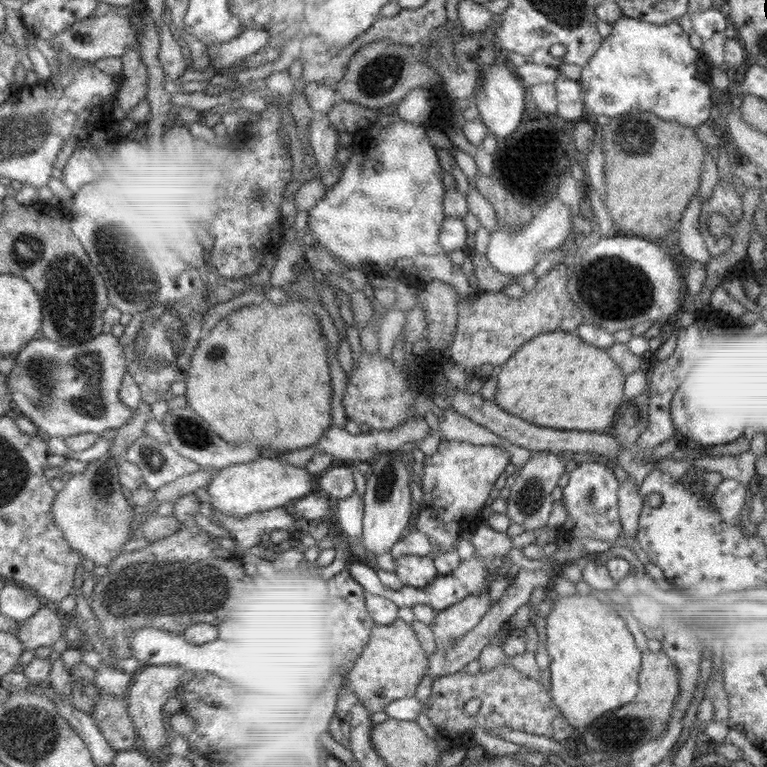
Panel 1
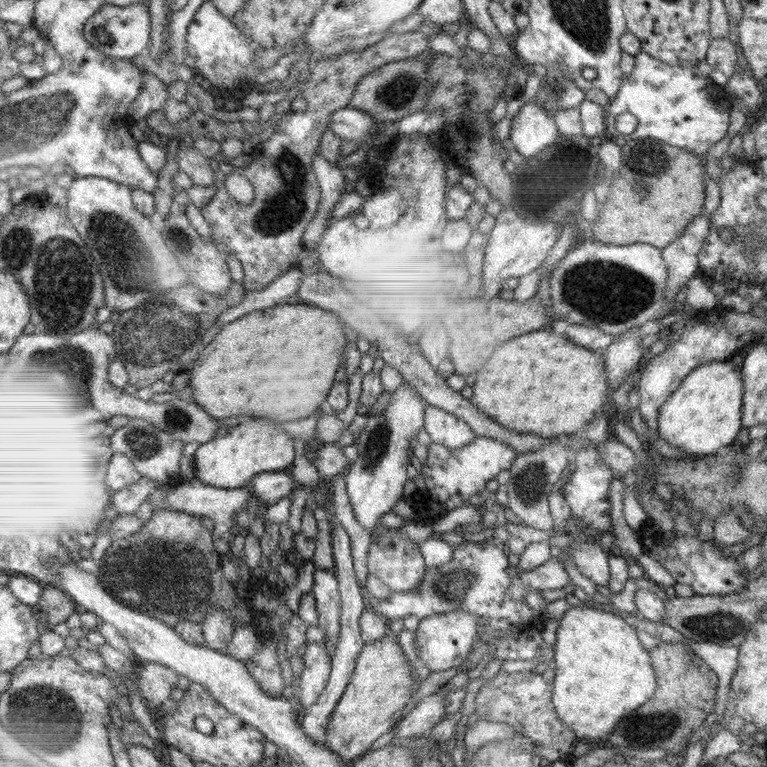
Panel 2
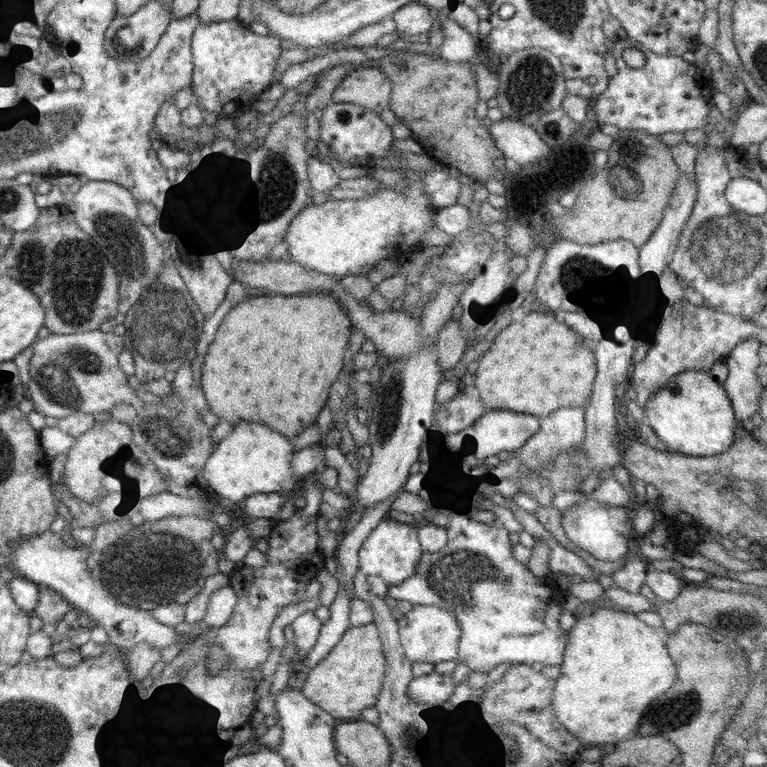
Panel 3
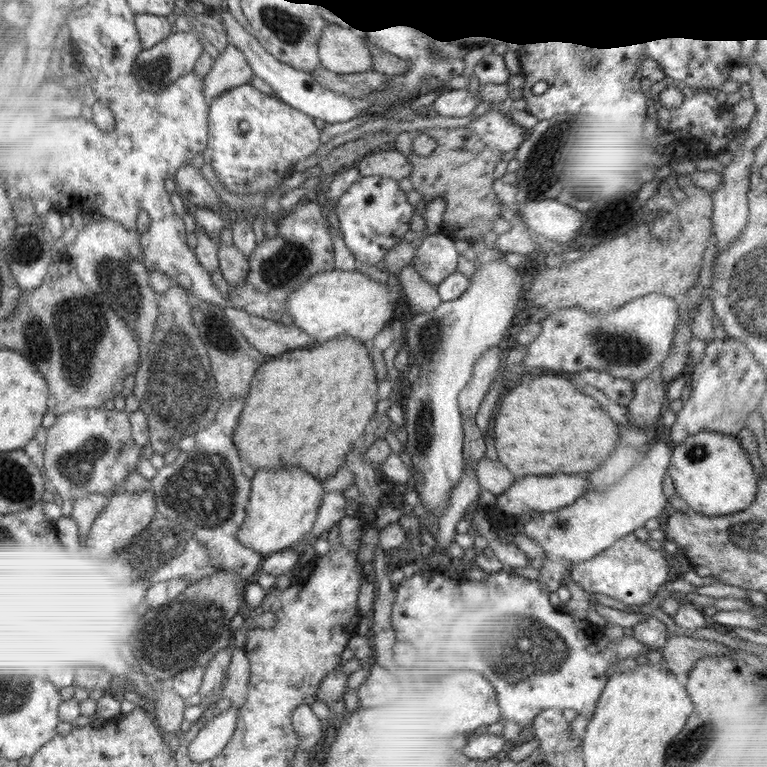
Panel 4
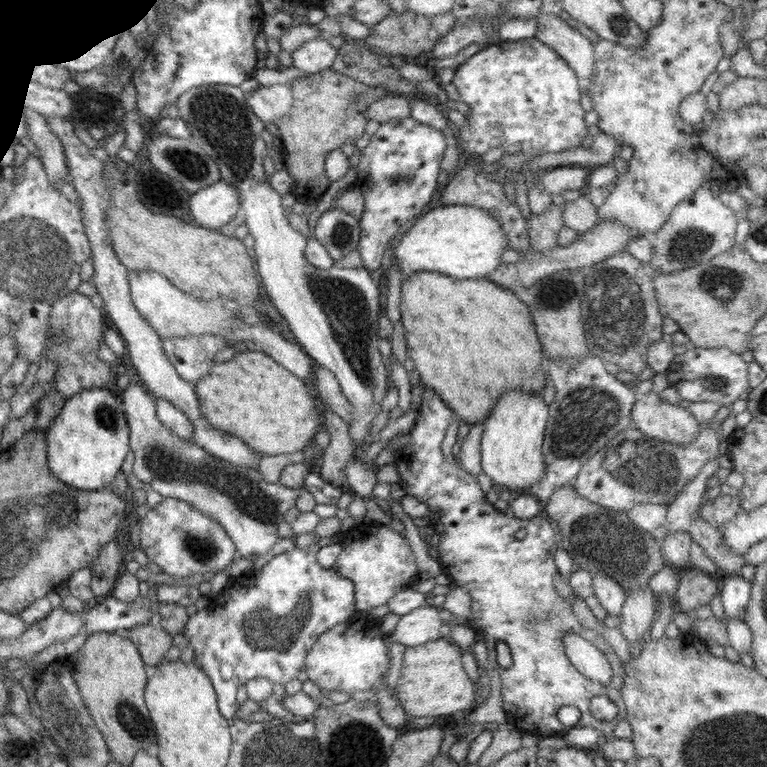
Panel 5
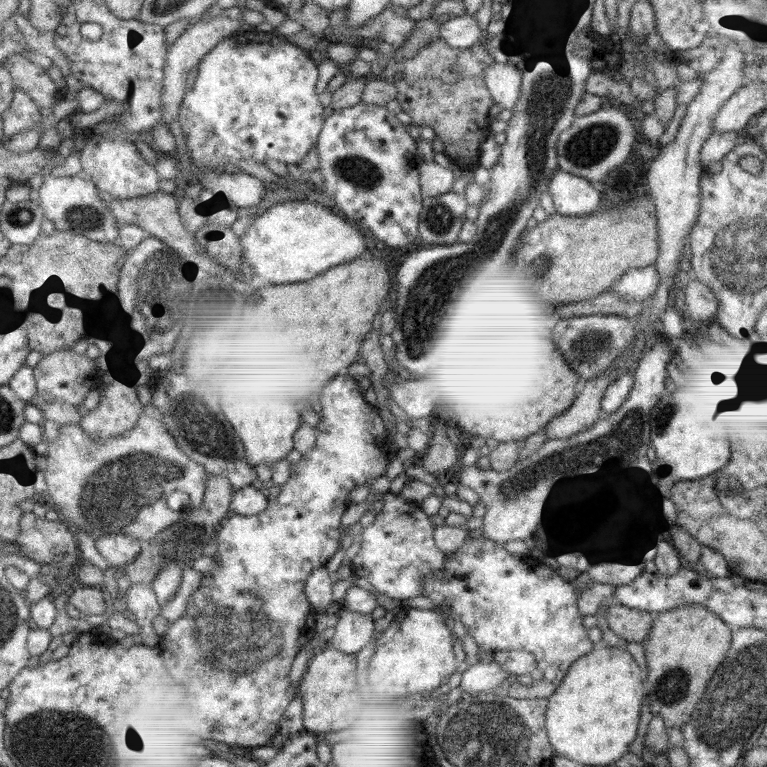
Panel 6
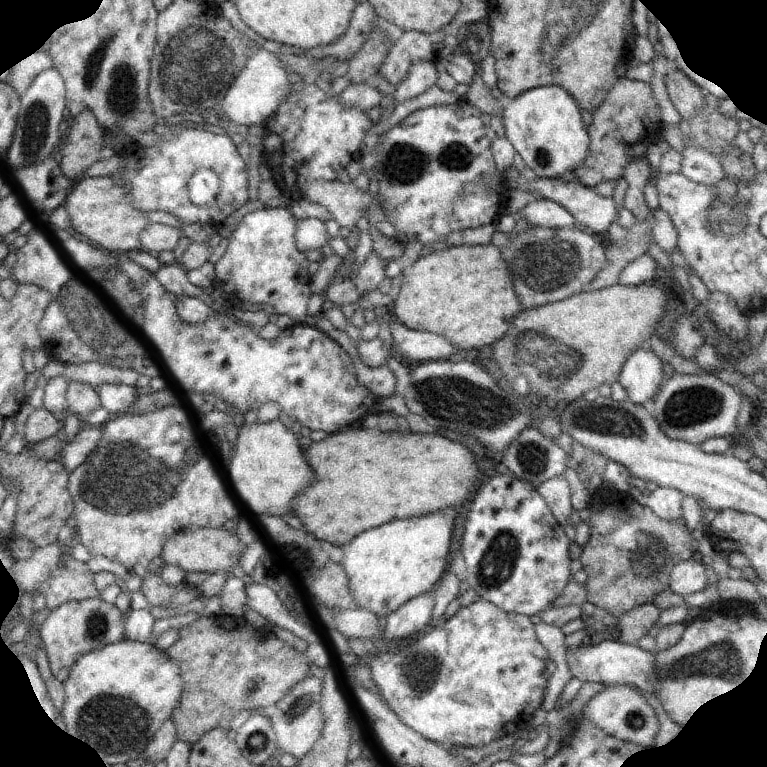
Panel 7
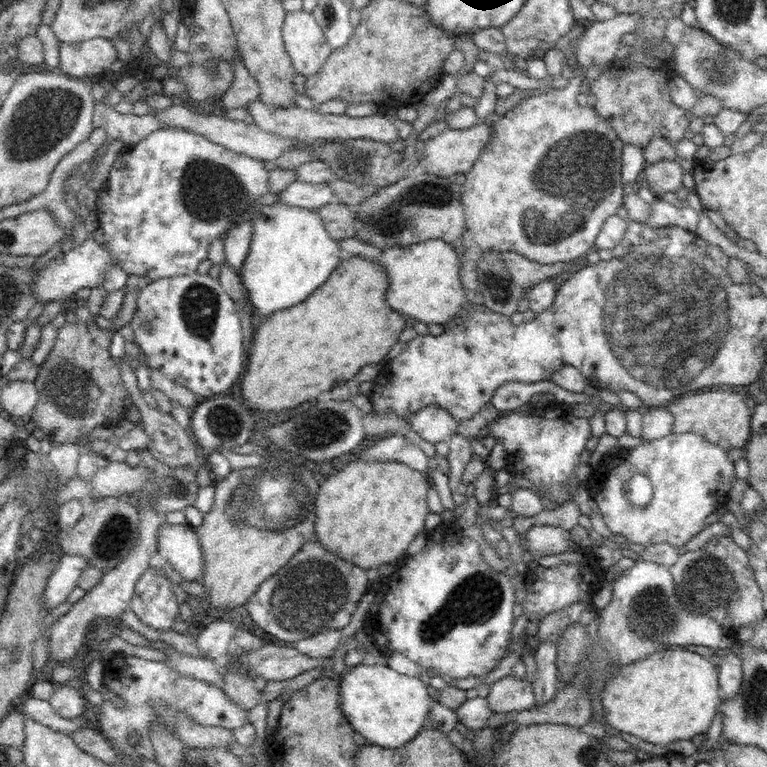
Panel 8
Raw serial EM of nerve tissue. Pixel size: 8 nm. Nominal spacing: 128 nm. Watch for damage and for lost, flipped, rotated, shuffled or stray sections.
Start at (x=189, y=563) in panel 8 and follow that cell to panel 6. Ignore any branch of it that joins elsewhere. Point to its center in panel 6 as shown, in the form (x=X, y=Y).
(x=573, y=196)

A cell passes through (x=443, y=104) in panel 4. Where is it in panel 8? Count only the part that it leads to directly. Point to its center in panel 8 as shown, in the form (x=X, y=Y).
(x=18, y=399)

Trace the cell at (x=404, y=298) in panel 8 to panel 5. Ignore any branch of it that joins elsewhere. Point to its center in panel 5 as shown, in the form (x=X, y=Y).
(x=510, y=445)

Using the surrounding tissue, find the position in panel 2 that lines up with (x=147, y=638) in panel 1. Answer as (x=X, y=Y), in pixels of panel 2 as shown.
(x=149, y=634)

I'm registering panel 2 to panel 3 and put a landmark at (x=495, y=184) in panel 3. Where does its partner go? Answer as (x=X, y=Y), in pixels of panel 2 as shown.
(x=506, y=193)

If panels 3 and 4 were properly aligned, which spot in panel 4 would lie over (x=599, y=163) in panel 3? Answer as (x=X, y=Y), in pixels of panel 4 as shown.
(x=630, y=210)

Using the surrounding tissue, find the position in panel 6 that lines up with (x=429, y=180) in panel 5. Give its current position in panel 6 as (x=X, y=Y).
(x=338, y=172)

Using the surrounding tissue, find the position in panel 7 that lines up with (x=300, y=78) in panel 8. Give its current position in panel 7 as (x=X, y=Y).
(x=317, y=691)

